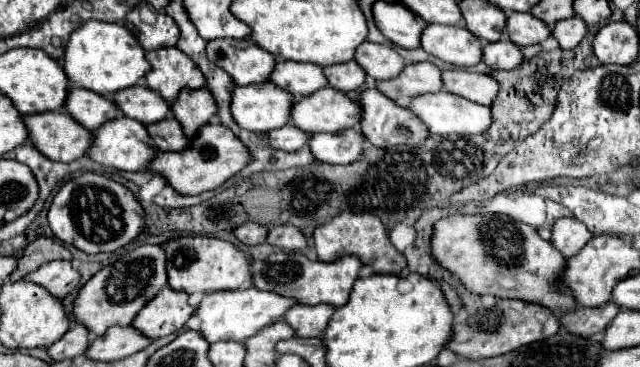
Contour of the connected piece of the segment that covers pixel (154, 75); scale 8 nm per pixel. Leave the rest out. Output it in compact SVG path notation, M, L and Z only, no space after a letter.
M175 46L147 52L147 60L153 66L153 70L145 76L147 86L159 92L167 102L173 102L185 86L203 88L207 84L199 66L195 66L195 62L191 62L191 58Z

